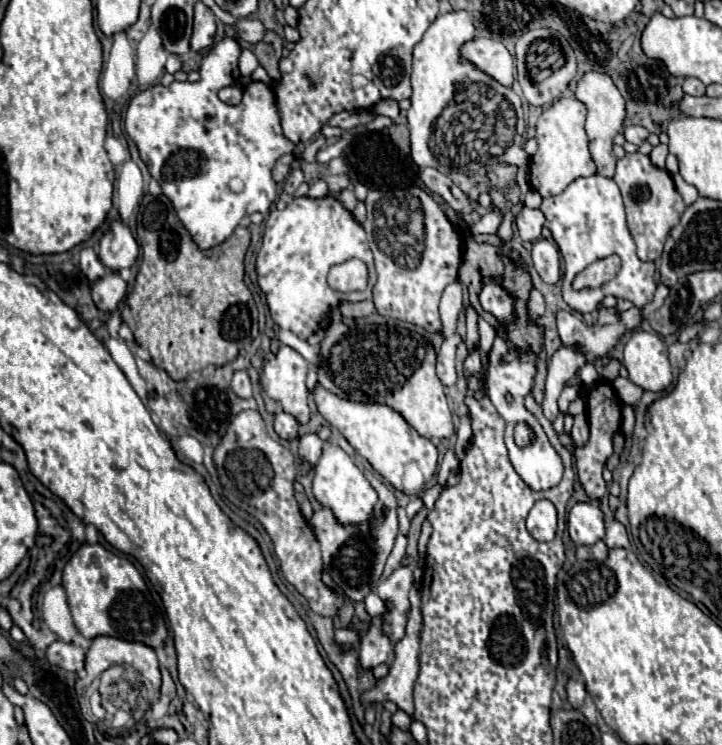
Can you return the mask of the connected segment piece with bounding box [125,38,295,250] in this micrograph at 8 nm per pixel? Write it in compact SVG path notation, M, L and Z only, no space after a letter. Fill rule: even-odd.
M225 38L217 42L201 60L199 82L173 82L171 86L151 86L139 92L129 102L125 116L125 130L129 138L137 144L139 154L147 164L151 176L159 182L163 194L171 200L177 218L189 230L199 250L209 250L223 244L245 216L251 216L253 212L261 212L263 216L269 214L269 208L277 198L277 184L271 178L273 164L279 156L295 150L295 144L281 134L283 130L279 124L273 88L263 82L251 82L247 84L243 100L237 106L229 106L217 98L219 88L223 88L225 84L235 84L239 78L239 52L241 48L237 40ZM235 178L243 182L243 188L239 192L231 190L231 180Z

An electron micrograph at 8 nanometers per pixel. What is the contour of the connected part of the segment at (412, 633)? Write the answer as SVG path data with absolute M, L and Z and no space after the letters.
M413 588L409 594L411 600L411 610L409 610L409 622L407 622L407 634L405 638L395 644L395 662L389 668L389 674L377 682L375 688L367 690L361 694L361 704L369 706L369 704L377 704L377 702L395 702L401 710L405 710L409 716L413 716L413 684L419 672L419 628L421 628L421 612L419 612L419 604L421 604L421 596L419 590Z

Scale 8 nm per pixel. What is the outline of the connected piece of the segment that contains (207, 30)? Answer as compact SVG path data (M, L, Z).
M203 2L195 4L195 24L193 24L193 38L191 38L191 48L195 52L207 50L213 44L217 30L217 18L209 6Z

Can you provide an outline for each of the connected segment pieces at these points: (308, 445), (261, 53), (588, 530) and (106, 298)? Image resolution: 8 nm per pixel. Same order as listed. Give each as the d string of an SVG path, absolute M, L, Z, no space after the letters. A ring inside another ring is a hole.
M305 434L303 438L299 438L299 456L309 462L311 466L315 466L319 462L321 456L321 440L317 434Z
M265 32L265 38L255 44L255 56L259 64L267 70L269 78L279 82L281 72L279 72L279 60L281 60L281 50L283 50L283 40L277 36L277 32Z
M579 502L571 508L569 518L569 536L575 542L575 546L593 546L595 542L605 538L605 524L603 524L603 512L589 504L589 502Z
M119 272L105 274L93 284L93 290L91 290L93 302L97 304L99 310L105 310L105 312L115 310L123 300L125 292L127 292L127 282L119 276Z

